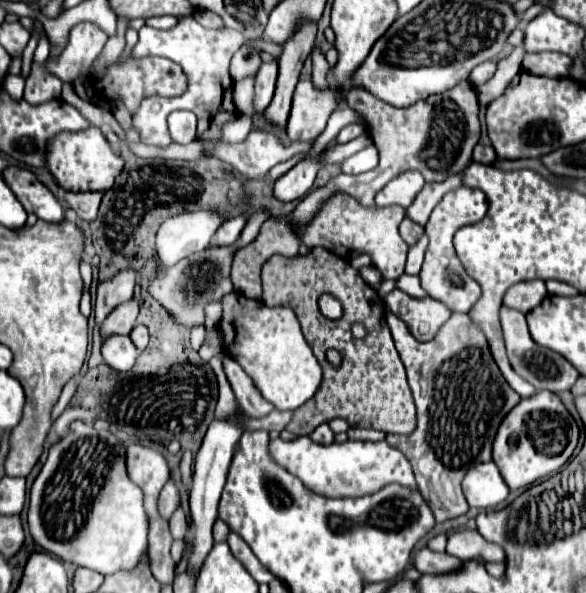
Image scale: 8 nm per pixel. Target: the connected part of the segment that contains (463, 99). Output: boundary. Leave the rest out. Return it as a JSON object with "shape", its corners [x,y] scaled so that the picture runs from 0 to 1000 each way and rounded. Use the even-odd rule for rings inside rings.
{"shape":[[[788,137],[751,160],[734,160],[730,167],[720,167],[686,184],[631,160],[618,147],[601,147],[590,157],[590,170],[604,187],[611,187],[621,197],[628,224],[648,258],[648,275],[638,288],[618,295],[577,295],[563,302],[553,315],[543,315],[539,322],[526,325],[526,332],[519,332],[509,342],[509,349],[488,363],[488,373],[498,379],[505,393],[515,393],[522,386],[522,379],[549,352],[553,339],[560,339],[567,329],[587,325],[618,342],[618,349],[642,349],[638,342],[642,322],[652,319],[666,302],[686,295],[686,288],[710,285],[724,295],[727,309],[754,309],[761,298],[788,292],[802,278],[805,251],[819,234],[816,160],[799,137]],[[724,261],[727,261],[727,282],[724,282]]]}

